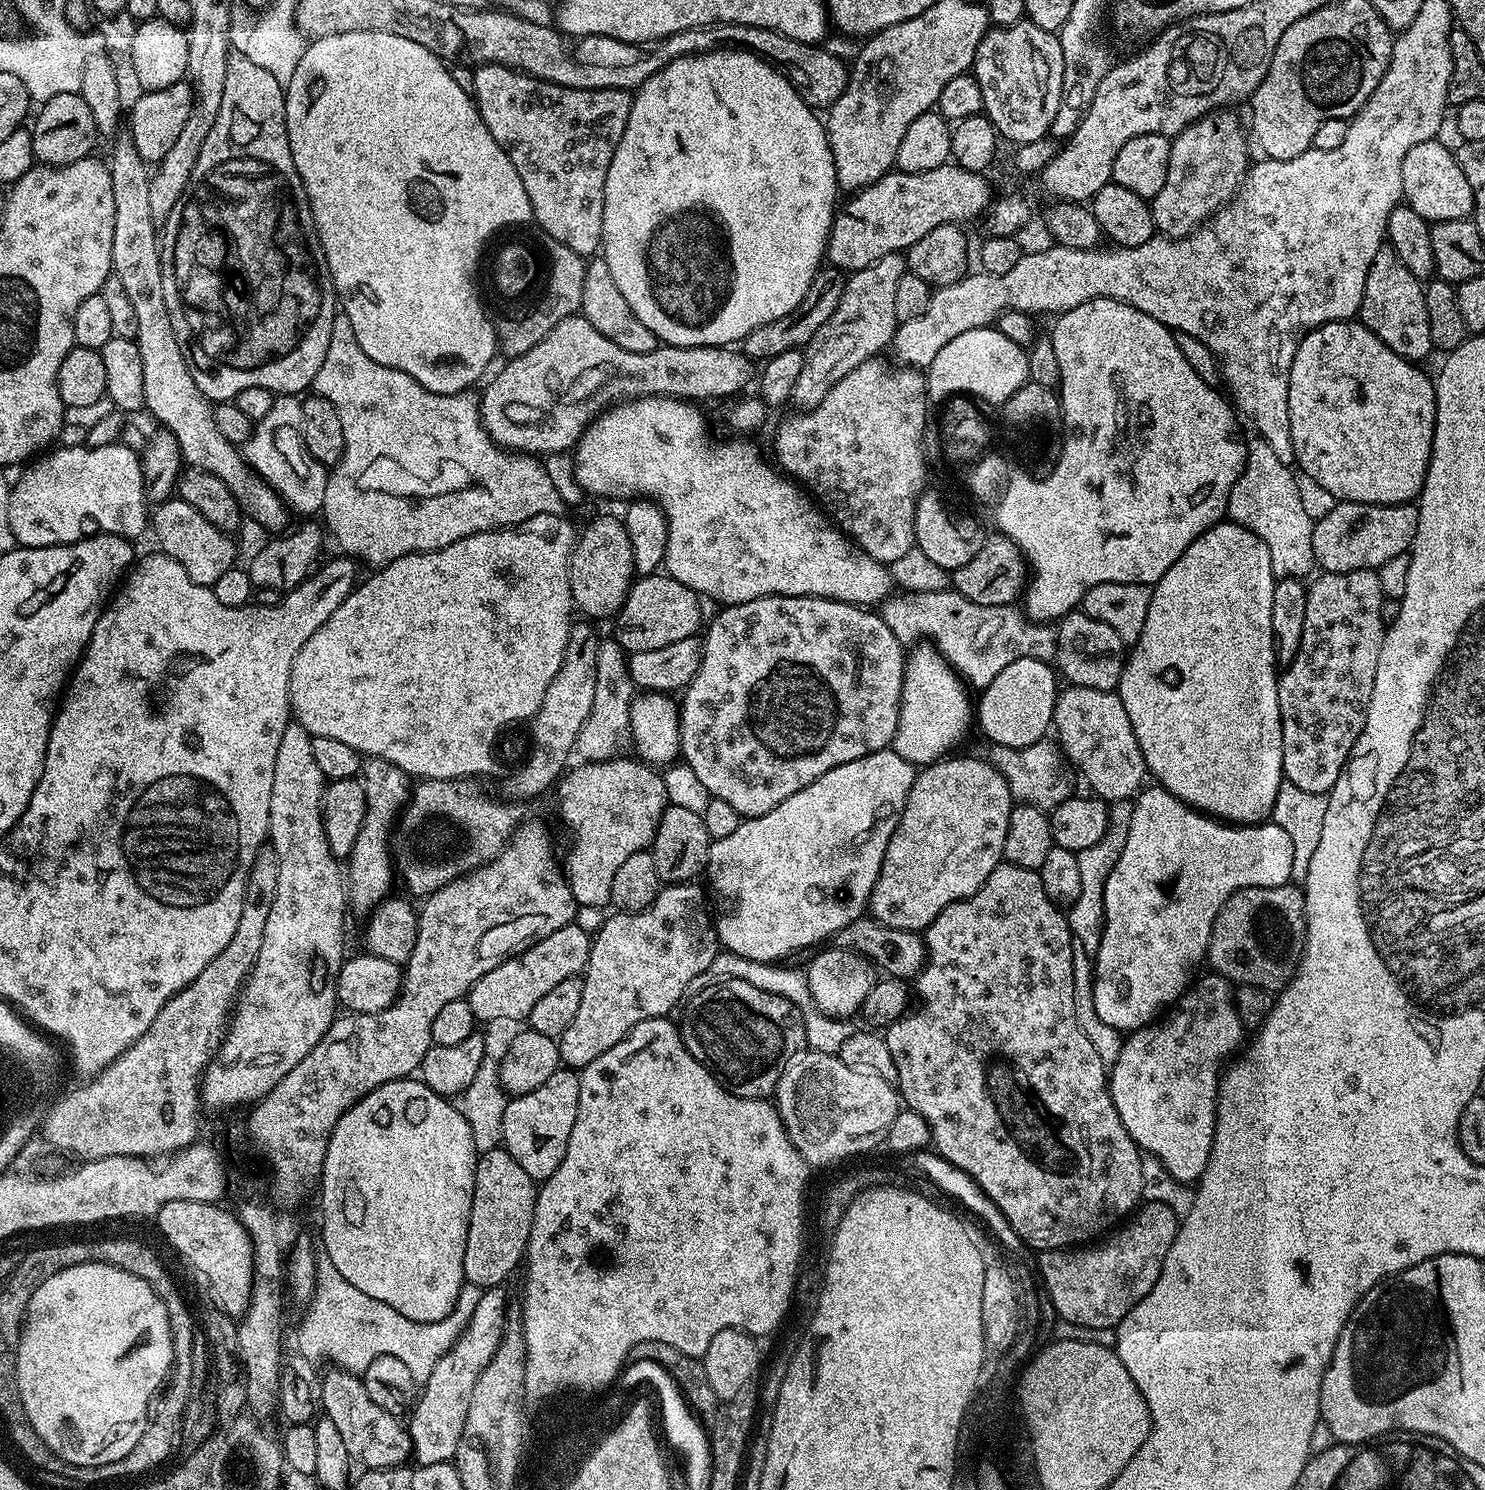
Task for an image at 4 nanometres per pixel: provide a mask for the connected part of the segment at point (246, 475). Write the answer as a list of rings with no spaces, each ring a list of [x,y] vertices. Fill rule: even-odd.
[[[131,135],[115,137],[116,149],[110,159],[114,186],[114,246],[111,247],[112,275],[122,282],[126,298],[134,306],[138,317],[136,345],[142,354],[142,375],[146,398],[144,408],[152,411],[163,431],[174,434],[180,450],[180,459],[187,467],[206,470],[214,478],[222,478],[240,503],[245,517],[253,516],[272,534],[280,534],[289,527],[290,509],[283,498],[248,465],[244,453],[228,441],[225,429],[212,413],[213,405],[198,390],[196,376],[184,361],[176,328],[172,325],[172,312],[164,297],[164,276],[160,273],[160,248],[156,245],[158,222],[150,214],[150,182],[152,172],[148,161],[138,154]]]

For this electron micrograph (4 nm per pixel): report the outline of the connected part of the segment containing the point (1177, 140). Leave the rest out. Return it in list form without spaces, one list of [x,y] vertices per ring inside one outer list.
[[[1217,110],[1186,125],[1178,135],[1171,137],[1171,142],[1170,166],[1166,166],[1166,182],[1162,182],[1162,190],[1158,190],[1158,194],[1151,197],[1150,207],[1152,221],[1156,223],[1156,232],[1164,238],[1179,238],[1189,236],[1195,228],[1212,219],[1236,195],[1236,189],[1240,187],[1244,173],[1250,167],[1250,159],[1248,160],[1250,140],[1246,135],[1245,125],[1244,128],[1240,125],[1239,118],[1232,113],[1232,110]]]

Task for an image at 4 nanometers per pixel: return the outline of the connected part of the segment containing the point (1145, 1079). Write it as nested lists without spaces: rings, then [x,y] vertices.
[[[1207,975],[1197,984],[1195,981],[1163,1015],[1145,1028],[1137,1028],[1121,1043],[1118,1058],[1111,1061],[1107,1077],[1108,1092],[1118,1110],[1118,1118],[1122,1118],[1122,1126],[1126,1126],[1137,1148],[1162,1162],[1174,1179],[1187,1185],[1199,1181],[1208,1165],[1214,1142],[1222,1065],[1237,1055],[1246,1040],[1246,1025],[1240,1021],[1229,981],[1223,976]]]

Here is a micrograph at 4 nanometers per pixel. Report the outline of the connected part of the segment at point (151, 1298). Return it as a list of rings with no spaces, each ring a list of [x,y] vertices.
[[[88,1262],[75,1264],[42,1282],[28,1299],[26,1315],[22,1321],[20,1343],[17,1346],[18,1358],[18,1394],[24,1407],[24,1417],[34,1426],[38,1438],[54,1455],[62,1458],[67,1464],[74,1466],[90,1466],[91,1468],[106,1466],[110,1462],[118,1462],[118,1458],[125,1458],[134,1450],[134,1442],[142,1438],[150,1419],[150,1405],[155,1401],[158,1393],[163,1389],[173,1366],[171,1322],[168,1317],[167,1306],[160,1300],[158,1294],[146,1281],[118,1266]]]

